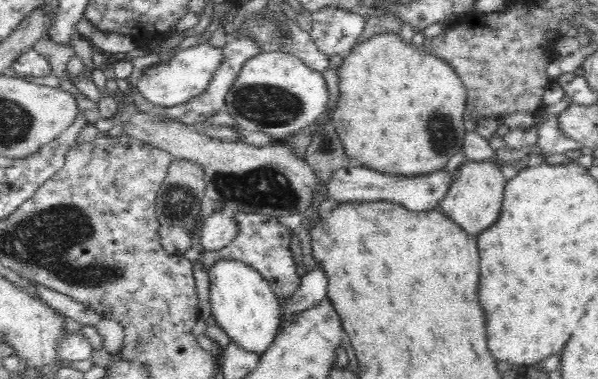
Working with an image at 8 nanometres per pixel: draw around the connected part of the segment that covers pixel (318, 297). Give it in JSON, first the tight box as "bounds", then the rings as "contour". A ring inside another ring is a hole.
{"bounds":[280,264,328,329],"contour":[[[320,264],[315,270],[305,273],[297,291],[294,291],[283,304],[280,329],[284,328],[284,324],[292,320],[296,314],[318,306],[324,298],[327,298],[327,282],[328,277],[320,268]]]}

